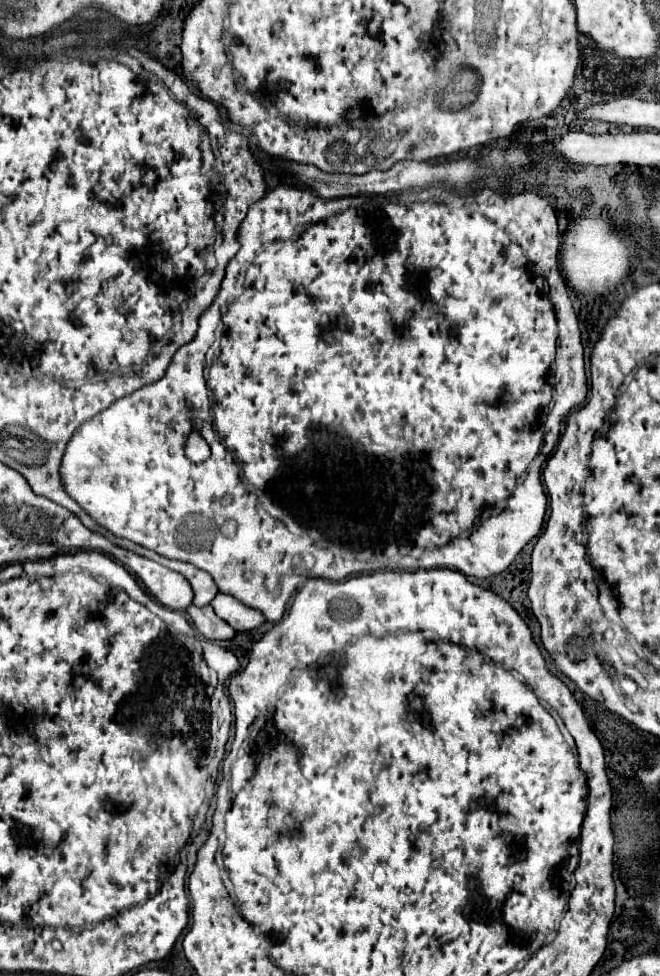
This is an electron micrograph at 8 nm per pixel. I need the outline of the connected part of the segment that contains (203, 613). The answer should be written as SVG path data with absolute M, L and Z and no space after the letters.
M190 605L186 609L186 613L192 617L196 629L210 641L222 641L222 639L232 639L236 635L236 631L226 625L226 621L222 621L214 609L210 605L206 607L196 607L196 605Z

